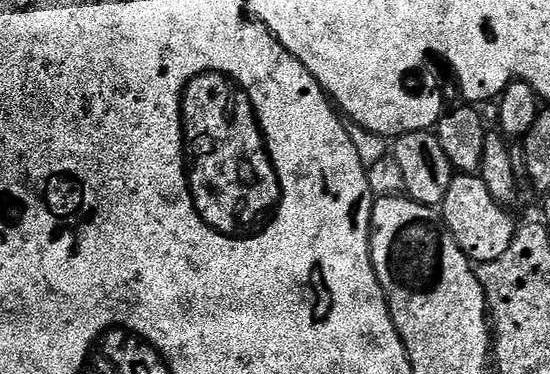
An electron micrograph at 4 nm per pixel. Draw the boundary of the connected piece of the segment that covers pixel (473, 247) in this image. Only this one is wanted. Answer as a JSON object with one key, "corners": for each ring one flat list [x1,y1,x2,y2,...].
{"corners":[[476,173,453,174,450,189,446,189,446,197,442,204,442,218,448,227,448,232,454,237,454,241,458,241,462,253,476,265,498,261,498,257,502,257,502,253,510,249,510,241,514,241,518,223,517,220,512,220,512,215,508,211,511,210,507,206,495,203,490,197,490,189,486,189,486,185]]}

